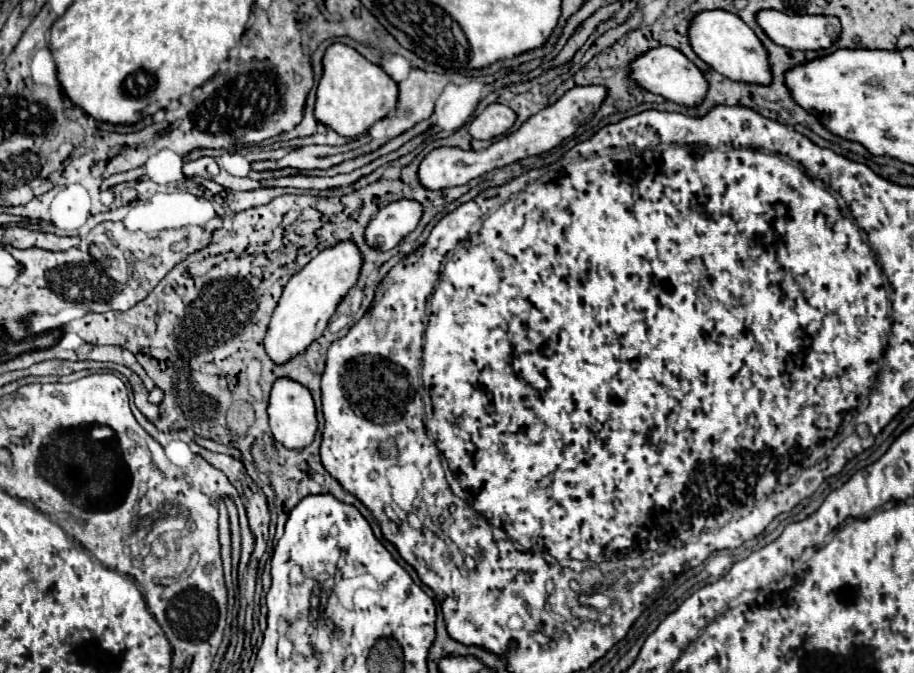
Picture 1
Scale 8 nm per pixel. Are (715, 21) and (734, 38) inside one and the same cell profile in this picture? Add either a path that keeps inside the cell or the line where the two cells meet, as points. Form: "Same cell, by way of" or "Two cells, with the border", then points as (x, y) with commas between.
Same cell, by way of (719, 37)

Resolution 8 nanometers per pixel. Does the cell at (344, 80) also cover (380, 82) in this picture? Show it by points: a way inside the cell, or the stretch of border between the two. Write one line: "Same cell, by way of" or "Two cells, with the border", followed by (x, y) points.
Same cell, by way of (363, 73)

